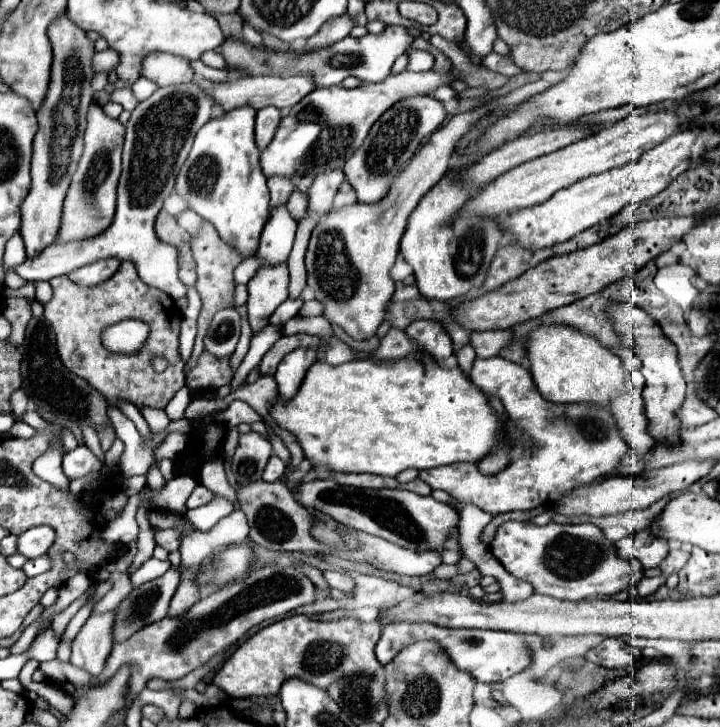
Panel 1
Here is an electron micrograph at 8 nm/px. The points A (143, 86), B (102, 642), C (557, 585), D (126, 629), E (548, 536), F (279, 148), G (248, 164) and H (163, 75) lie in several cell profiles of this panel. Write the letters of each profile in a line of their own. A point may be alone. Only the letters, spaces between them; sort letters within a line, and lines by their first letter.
A
B
C E
D
F
G
H

